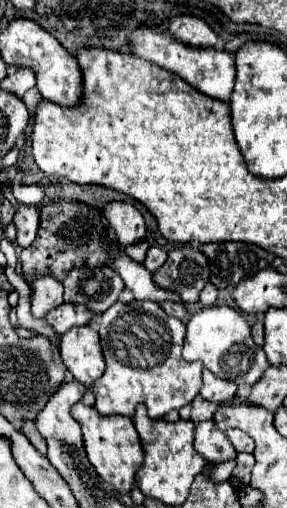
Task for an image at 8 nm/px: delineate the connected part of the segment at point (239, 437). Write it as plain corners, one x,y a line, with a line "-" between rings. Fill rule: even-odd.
228,429
226,435
232,441
236,451
248,451
248,453
254,451
254,441
252,441
252,437
248,437
248,433
244,433
240,429

